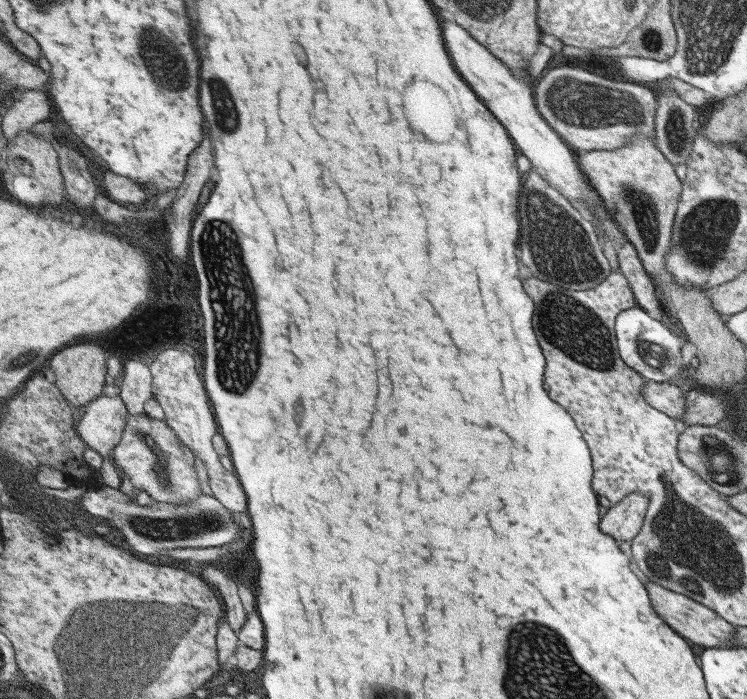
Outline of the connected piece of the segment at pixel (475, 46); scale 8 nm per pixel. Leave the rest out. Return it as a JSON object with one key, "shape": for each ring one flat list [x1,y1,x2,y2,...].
{"shape":[[446,21,443,28,445,28,443,30,445,44,453,64,456,64,464,80,472,84,472,91,477,93,481,100,485,100,483,104,488,107,489,112,509,131,509,136,513,144,517,145,517,150,529,160,534,170,539,173,543,170,545,182,557,188,557,192,561,192,561,196,567,198,575,208,581,208,586,214,597,216,601,220,600,213,605,212,603,206,599,201,593,202,589,186,585,184,585,178,579,172,571,150,561,142,559,134,555,134,543,122,536,109,535,97,531,95,532,87,517,77,508,65,497,59,493,52,473,38,467,30,451,21]]}

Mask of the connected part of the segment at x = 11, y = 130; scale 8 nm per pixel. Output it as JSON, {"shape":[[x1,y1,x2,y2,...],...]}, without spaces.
{"shape":[[29,89,21,93,13,106,4,114,3,131,8,140,19,132,31,130,37,122,47,121,51,116,51,100,41,89]]}

